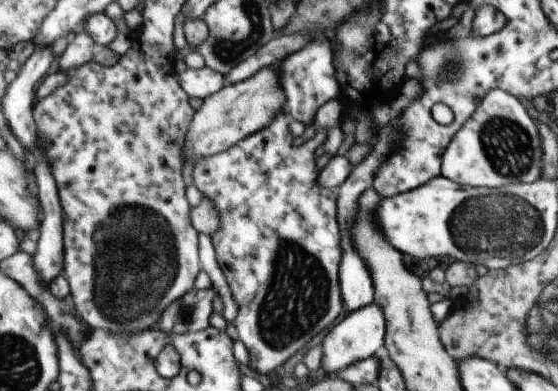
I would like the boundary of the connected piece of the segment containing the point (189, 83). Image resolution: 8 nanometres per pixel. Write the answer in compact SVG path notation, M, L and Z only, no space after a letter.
M206 67L201 69L187 68L178 73L178 87L190 98L204 99L224 86L224 78L220 73Z

